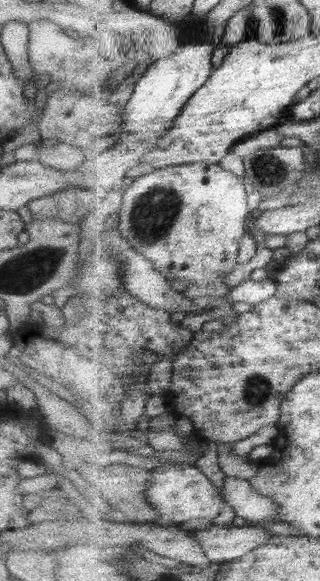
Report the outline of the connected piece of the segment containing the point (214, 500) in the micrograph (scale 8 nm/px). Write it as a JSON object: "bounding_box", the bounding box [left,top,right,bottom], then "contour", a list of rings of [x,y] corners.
{"bounding_box":[148,465,223,525],"contour":[[[191,465],[178,467],[162,467],[154,470],[154,484],[148,488],[148,501],[158,511],[158,515],[164,518],[163,524],[184,525],[194,519],[216,519],[220,515],[220,505],[223,497],[219,488],[212,483],[211,478]]]}

